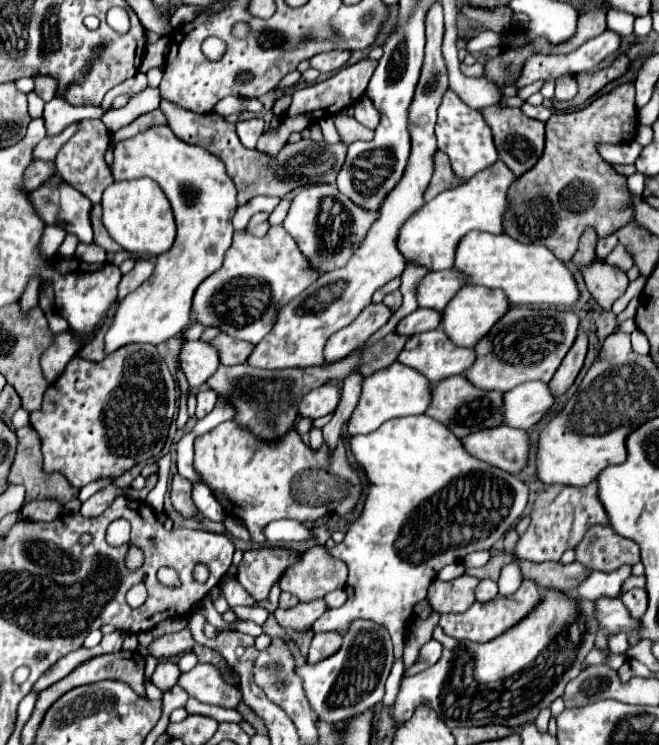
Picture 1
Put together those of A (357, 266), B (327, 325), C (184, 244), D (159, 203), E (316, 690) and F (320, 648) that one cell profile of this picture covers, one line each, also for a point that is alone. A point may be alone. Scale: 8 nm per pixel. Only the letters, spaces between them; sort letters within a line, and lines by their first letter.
A B
C
D
E
F

